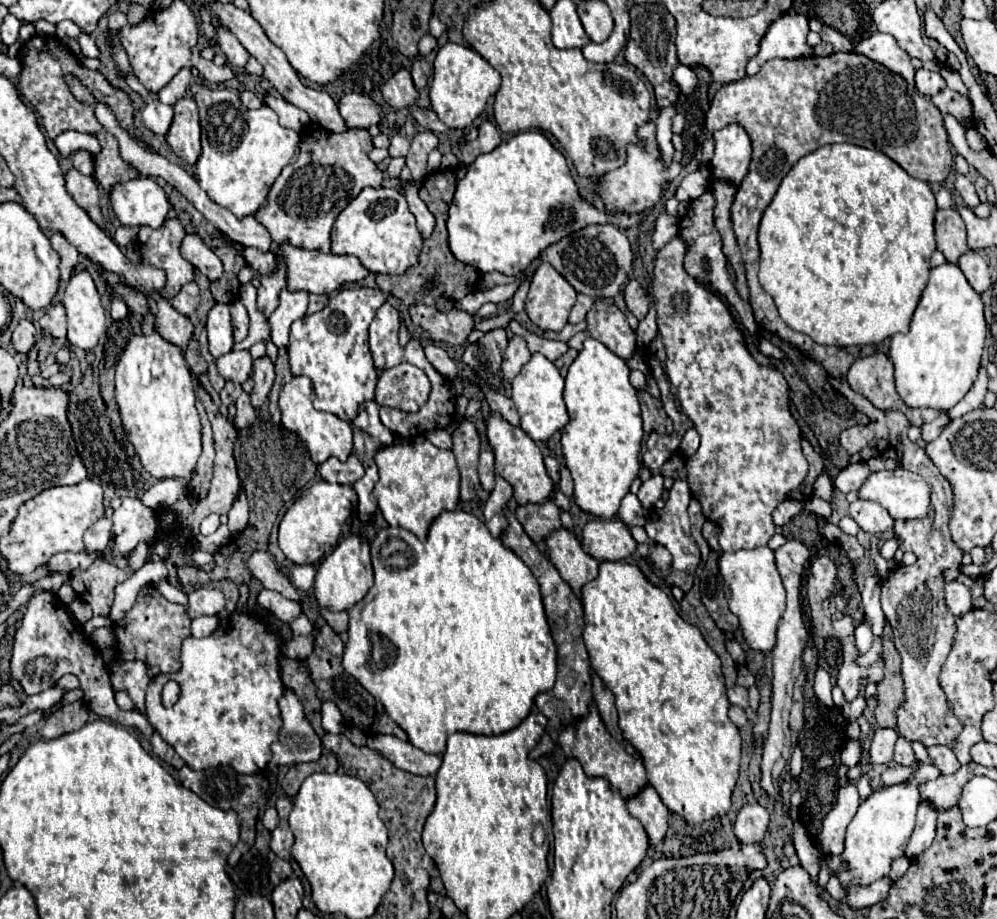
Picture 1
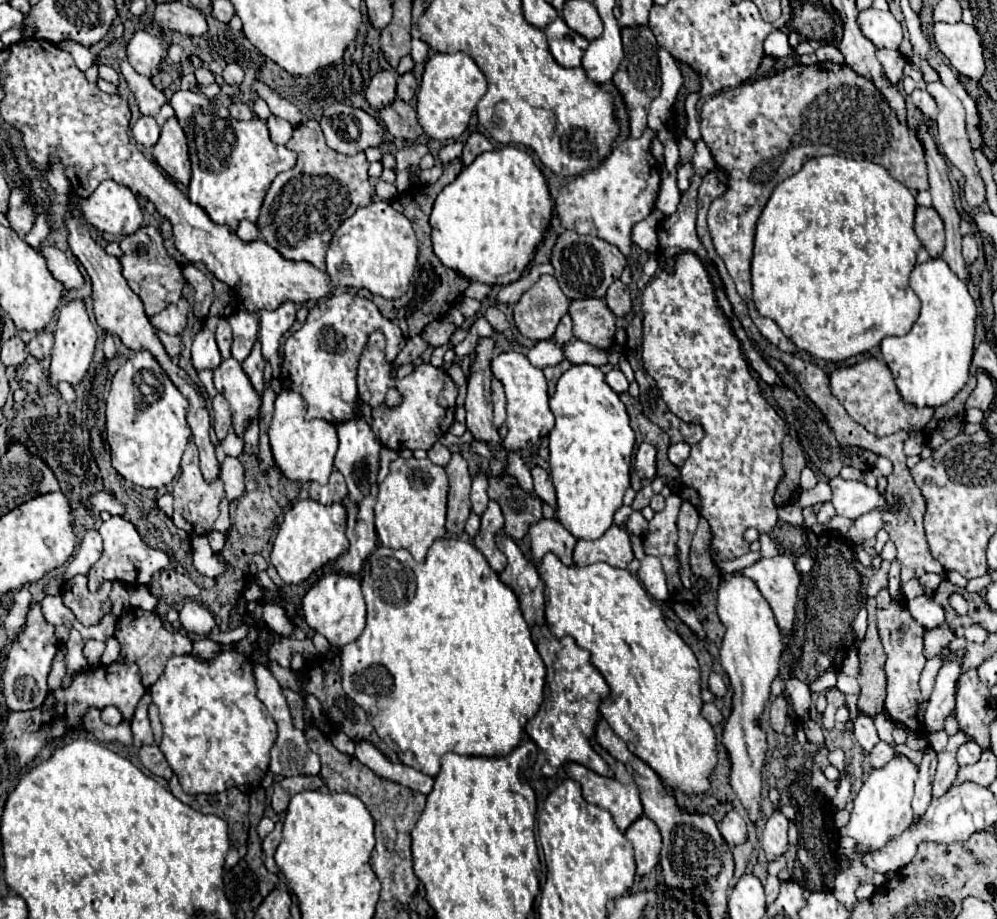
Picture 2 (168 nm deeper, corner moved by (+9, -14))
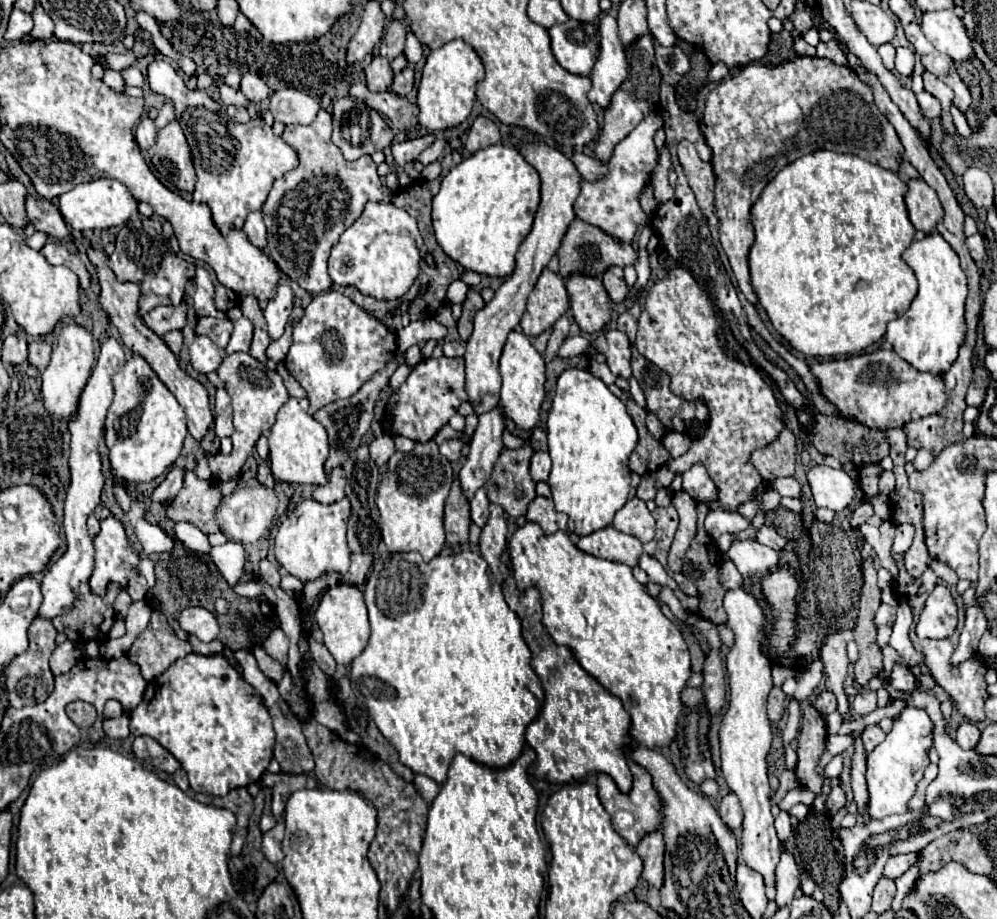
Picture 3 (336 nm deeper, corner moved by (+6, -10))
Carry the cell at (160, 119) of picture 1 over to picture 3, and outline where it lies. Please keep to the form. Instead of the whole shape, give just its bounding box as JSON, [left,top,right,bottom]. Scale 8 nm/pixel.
[135,118,157,150]

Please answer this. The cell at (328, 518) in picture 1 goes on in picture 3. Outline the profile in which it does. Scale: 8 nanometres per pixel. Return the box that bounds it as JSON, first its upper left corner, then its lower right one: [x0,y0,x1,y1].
[275,468,351,582]

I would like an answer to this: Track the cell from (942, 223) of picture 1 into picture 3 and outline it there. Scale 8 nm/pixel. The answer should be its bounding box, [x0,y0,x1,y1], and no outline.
[905,180,943,234]

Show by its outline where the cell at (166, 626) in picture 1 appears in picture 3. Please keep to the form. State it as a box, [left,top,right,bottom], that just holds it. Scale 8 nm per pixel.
[129,610,191,682]

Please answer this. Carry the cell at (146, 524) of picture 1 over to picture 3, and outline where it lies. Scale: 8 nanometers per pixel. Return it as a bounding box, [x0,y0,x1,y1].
[89,516,155,600]

